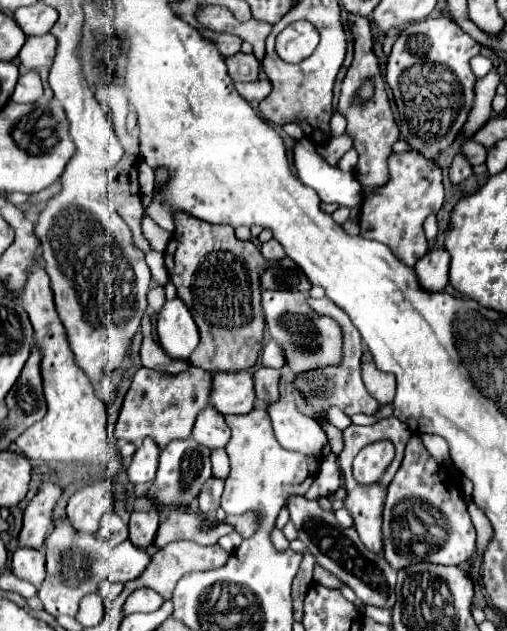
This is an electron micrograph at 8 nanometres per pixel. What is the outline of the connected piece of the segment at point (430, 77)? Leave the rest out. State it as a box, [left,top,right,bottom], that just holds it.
[385,16,481,158]

